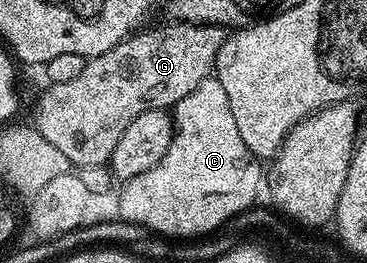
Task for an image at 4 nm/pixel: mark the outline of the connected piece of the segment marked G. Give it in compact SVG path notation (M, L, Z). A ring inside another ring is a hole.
M183 21L165 24L130 34L125 41L112 47L112 51L89 58L84 71L80 71L76 79L68 83L47 84L39 92L42 105L38 108L38 123L48 141L57 150L64 151L71 166L81 167L84 163L105 166L112 151L116 151L116 143L120 143L120 135L124 135L128 123L132 123L136 115L144 115L149 109L169 110L213 74L216 55L220 55L220 47L226 42L227 30L220 25L193 25Z

